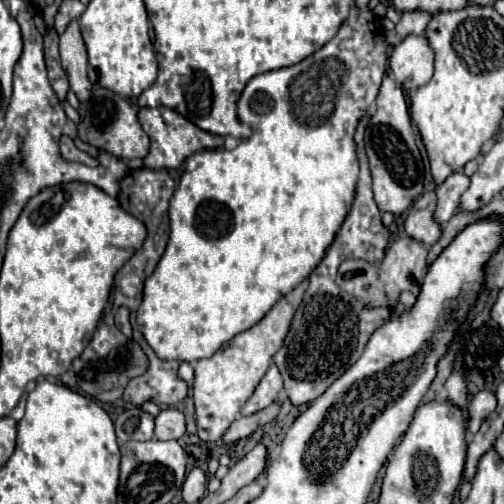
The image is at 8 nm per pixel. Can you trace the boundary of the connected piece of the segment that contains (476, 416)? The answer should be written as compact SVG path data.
M483 390L477 392L469 404L469 418L467 418L467 432L475 434L479 430L479 426L483 424L483 420L493 414L497 408L497 398L491 390Z

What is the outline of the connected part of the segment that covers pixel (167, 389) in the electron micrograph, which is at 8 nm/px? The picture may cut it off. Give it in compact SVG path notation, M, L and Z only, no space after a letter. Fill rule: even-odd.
M115 292L115 302L113 302L115 306L113 306L113 310L111 310L111 314L115 312L115 308L117 308L117 306L127 306L127 308L131 310L133 338L135 338L135 342L139 342L139 344L141 344L143 352L149 356L149 368L147 368L147 372L145 372L145 374L141 374L139 378L133 378L133 380L127 384L127 388L125 388L125 392L123 392L123 400L125 400L125 402L131 402L131 404L135 404L135 406L141 406L141 404L143 404L143 402L147 402L147 400L153 400L153 402L157 402L157 404L161 404L161 406L173 406L173 404L181 402L181 400L187 396L187 384L185 384L185 382L177 376L179 362L175 362L175 360L167 362L167 360L157 358L157 356L155 356L155 352L151 350L151 346L145 342L143 334L137 330L137 324L135 324L133 314L135 314L135 310L139 308L139 302L141 302L141 296L135 296L135 298L125 298L125 296L121 296L119 292Z

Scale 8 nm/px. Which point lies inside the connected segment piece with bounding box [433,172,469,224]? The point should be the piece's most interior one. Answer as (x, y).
(449, 193)

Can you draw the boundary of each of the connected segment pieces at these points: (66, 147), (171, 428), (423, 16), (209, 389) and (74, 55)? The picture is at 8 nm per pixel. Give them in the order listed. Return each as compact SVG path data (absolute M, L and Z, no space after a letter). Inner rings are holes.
M63 136L63 138L61 138L61 154L63 154L65 160L81 162L81 164L87 164L87 166L97 166L97 160L91 158L89 154L81 152L81 150L73 144L73 140L71 140L69 136Z
M175 408L161 410L155 418L155 438L157 440L179 440L185 434L185 416Z
M403 12L399 24L395 26L395 30L387 34L387 42L389 42L391 46L397 46L397 44L401 44L409 34L421 36L421 34L425 32L425 28L427 28L429 18L431 18L431 14L427 14L427 12Z
M289 296L289 300L281 298L263 320L259 320L253 328L237 334L231 338L225 346L221 346L211 358L199 360L195 366L195 382L193 382L193 402L195 402L195 420L197 420L197 434L205 442L217 442L225 430L231 426L231 422L237 418L239 410L247 402L247 398L257 388L259 380L267 372L273 354L283 346L283 340L289 332L291 318L295 314L295 304Z
M71 20L65 34L59 38L59 54L61 66L67 72L71 90L79 100L87 100L91 96L91 82L87 78L87 48L81 38L79 22Z

